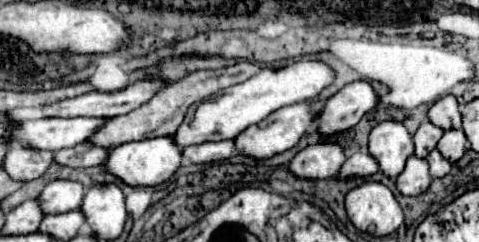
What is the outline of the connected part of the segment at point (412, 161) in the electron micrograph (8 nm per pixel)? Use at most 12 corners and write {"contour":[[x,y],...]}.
{"contour":[[411,156],[397,178],[403,196],[419,196],[431,184],[429,164]]}

